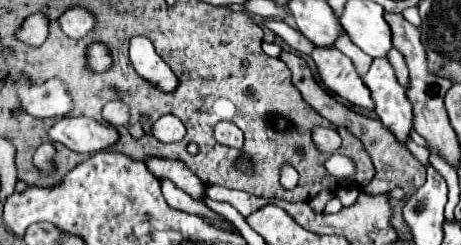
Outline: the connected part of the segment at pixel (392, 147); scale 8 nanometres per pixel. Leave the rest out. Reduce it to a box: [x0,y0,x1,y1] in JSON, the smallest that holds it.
[282,52,426,194]

